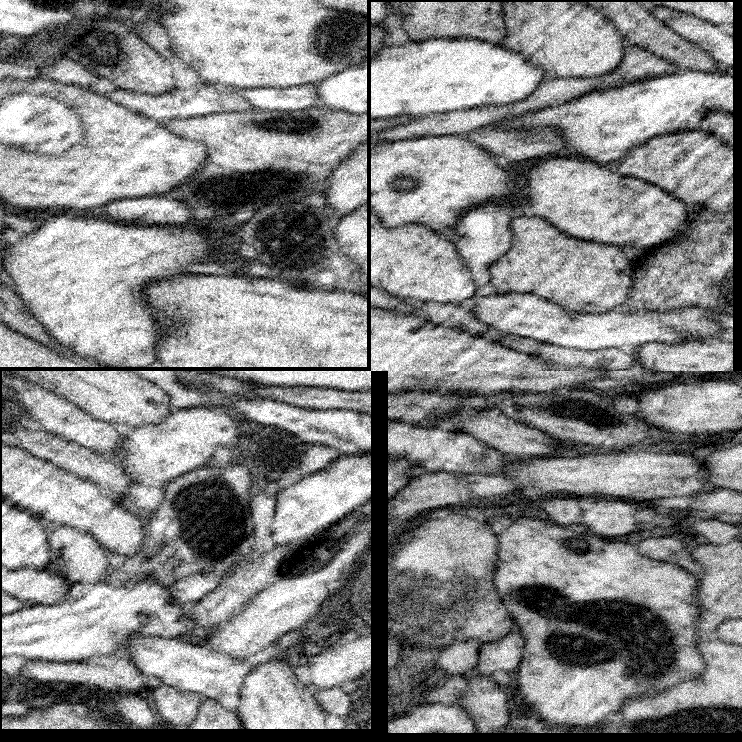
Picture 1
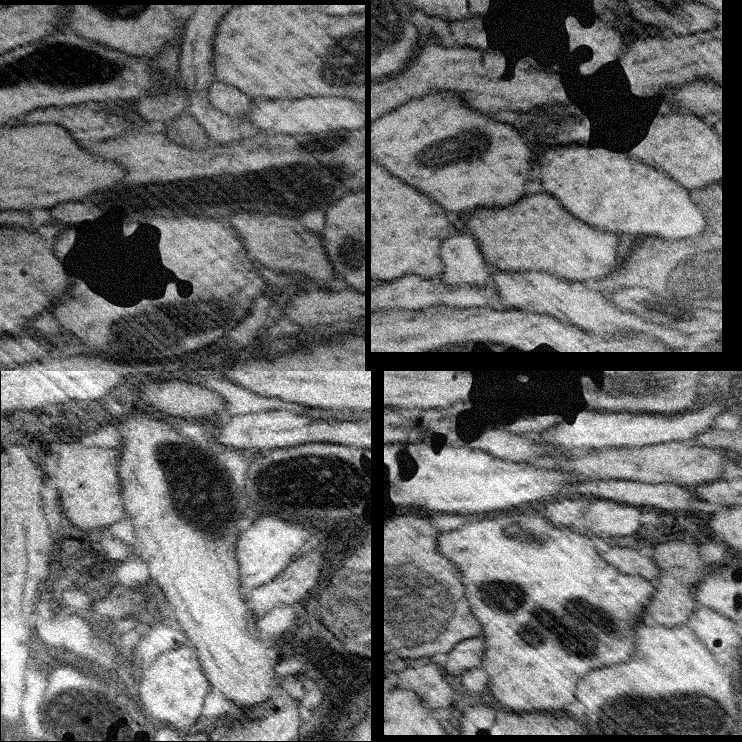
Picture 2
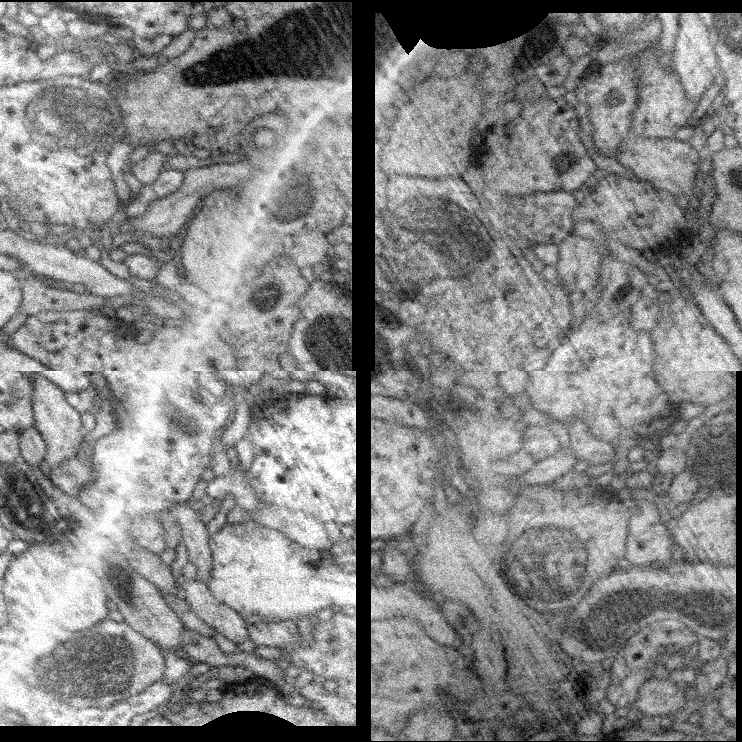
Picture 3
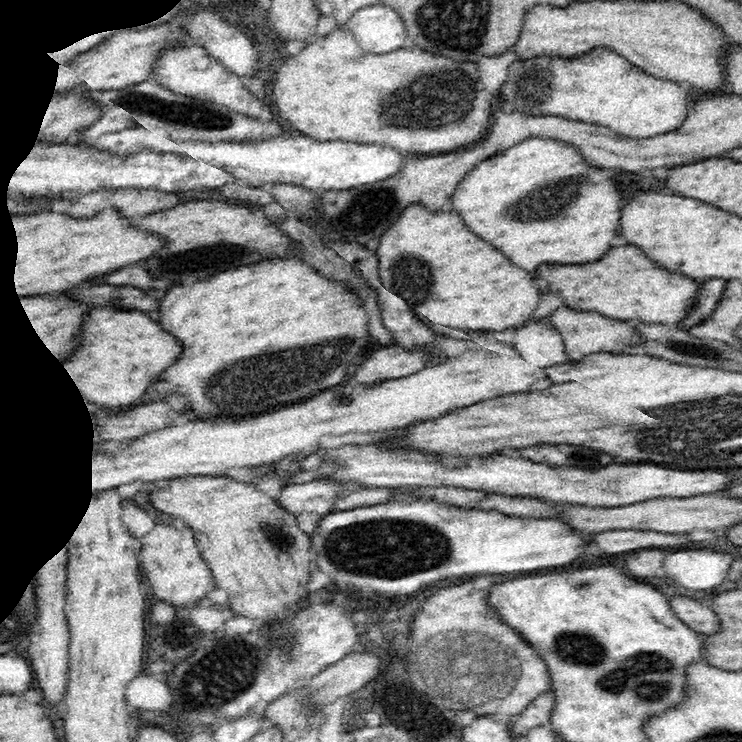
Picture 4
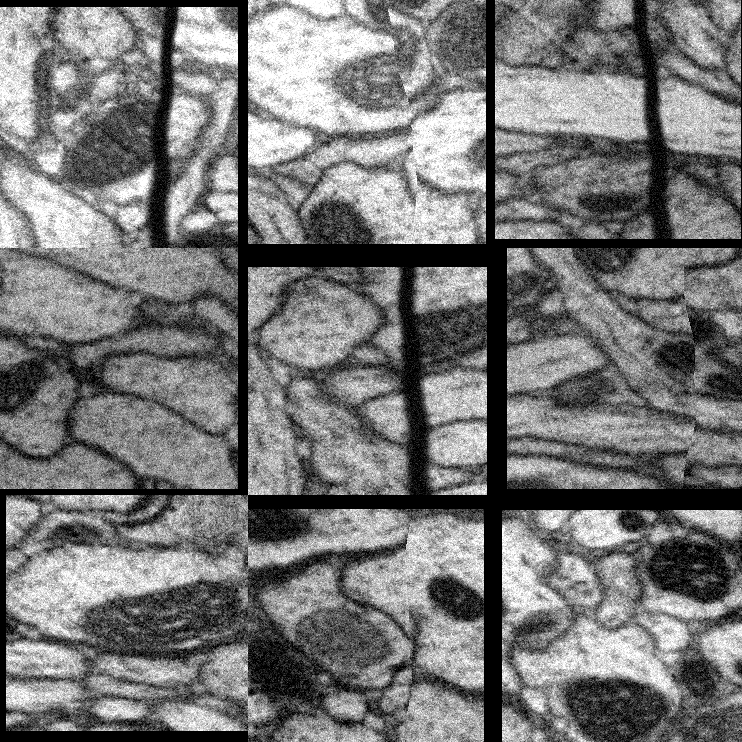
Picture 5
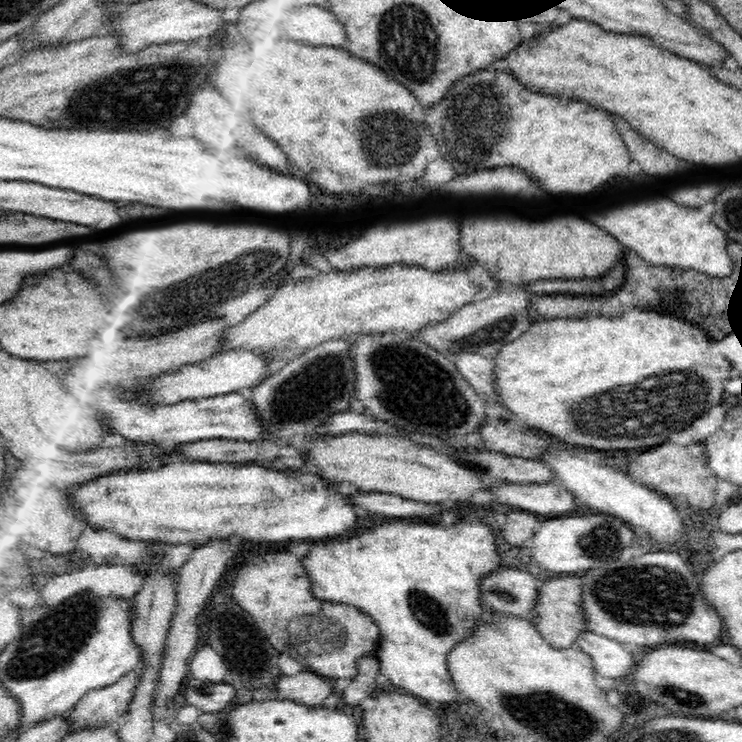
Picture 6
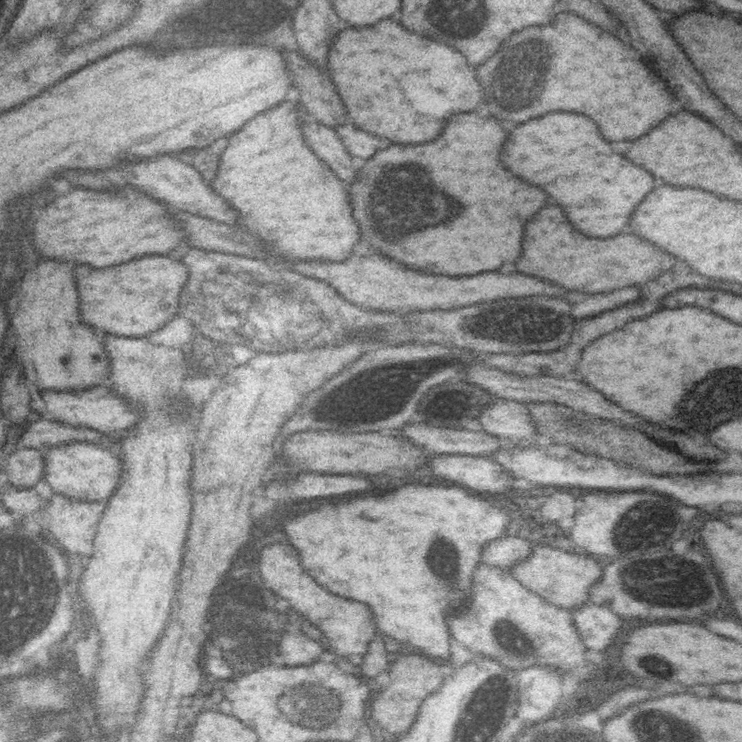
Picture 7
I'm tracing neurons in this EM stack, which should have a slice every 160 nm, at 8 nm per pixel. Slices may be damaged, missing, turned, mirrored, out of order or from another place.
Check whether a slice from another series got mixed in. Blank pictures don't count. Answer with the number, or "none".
3

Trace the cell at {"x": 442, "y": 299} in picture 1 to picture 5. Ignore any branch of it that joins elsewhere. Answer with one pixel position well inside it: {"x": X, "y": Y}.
{"x": 371, "y": 238}

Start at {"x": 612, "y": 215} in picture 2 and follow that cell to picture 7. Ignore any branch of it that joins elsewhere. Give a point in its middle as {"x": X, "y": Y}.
{"x": 724, "y": 241}

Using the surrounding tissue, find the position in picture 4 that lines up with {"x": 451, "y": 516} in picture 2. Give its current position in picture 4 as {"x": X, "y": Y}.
{"x": 529, "y": 575}

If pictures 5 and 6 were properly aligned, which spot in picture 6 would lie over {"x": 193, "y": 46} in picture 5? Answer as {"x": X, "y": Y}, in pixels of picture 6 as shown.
{"x": 184, "y": 530}

